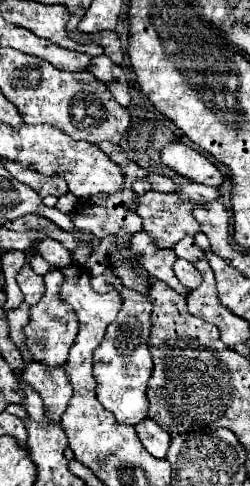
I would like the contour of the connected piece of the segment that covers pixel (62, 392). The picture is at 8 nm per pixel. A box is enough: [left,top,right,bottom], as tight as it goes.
[22,362,74,422]

